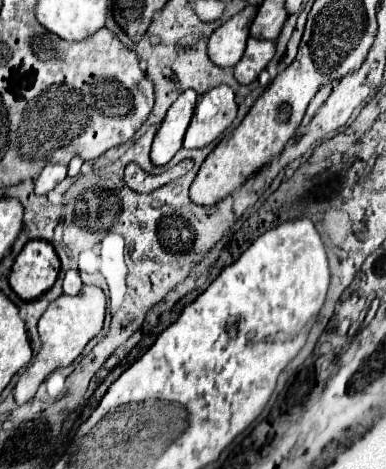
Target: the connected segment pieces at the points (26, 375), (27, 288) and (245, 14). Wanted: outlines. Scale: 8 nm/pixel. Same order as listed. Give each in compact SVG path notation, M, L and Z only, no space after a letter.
M83 285L79 295L61 295L57 301L53 301L43 317L39 319L39 337L41 337L41 349L35 357L35 361L21 373L17 385L15 385L15 401L17 405L23 405L33 399L39 385L45 381L49 373L53 373L59 367L71 365L85 349L85 345L103 329L105 321L105 293L99 287Z
M29 241L17 255L9 285L23 301L39 299L49 291L59 273L59 257L47 241Z
M247 5L227 23L217 27L209 37L209 57L219 67L235 67L243 57L245 43L249 39L249 27L253 17L257 15L257 7Z

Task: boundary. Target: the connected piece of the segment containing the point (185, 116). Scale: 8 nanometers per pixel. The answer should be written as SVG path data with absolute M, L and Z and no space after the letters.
M187 89L179 95L179 99L169 107L151 147L151 163L153 165L167 165L173 155L183 147L183 137L189 127L197 103L197 93Z

